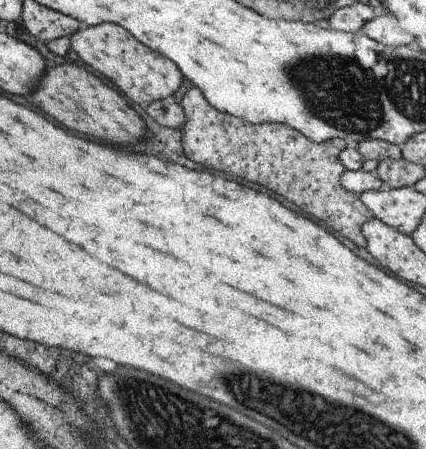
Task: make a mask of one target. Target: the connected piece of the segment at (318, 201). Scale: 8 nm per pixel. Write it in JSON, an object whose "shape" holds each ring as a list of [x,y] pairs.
{"shape":[[[190,86],[189,89],[183,89],[179,95],[179,101],[187,116],[187,121],[181,128],[183,133],[181,144],[184,146],[184,152],[186,152],[186,156],[190,160],[200,162],[202,166],[206,166],[210,170],[232,174],[232,176],[250,180],[254,184],[260,184],[260,186],[268,188],[270,192],[288,198],[298,208],[302,208],[302,212],[318,218],[330,230],[338,232],[340,236],[349,238],[356,246],[362,246],[362,248],[367,246],[366,237],[362,234],[361,228],[365,222],[368,222],[374,216],[373,212],[361,201],[360,195],[346,190],[341,183],[341,174],[346,168],[341,163],[339,154],[348,148],[344,139],[333,138],[317,143],[306,138],[298,130],[282,123],[257,125],[243,121],[241,118],[210,106],[210,103],[198,87]]]}

